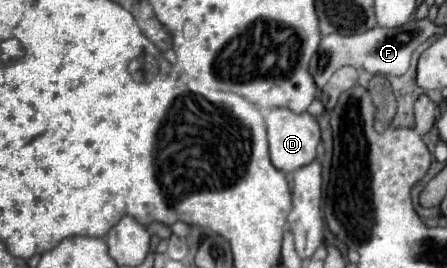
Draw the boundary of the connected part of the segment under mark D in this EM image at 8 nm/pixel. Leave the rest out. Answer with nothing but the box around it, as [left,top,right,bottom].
[266,108,320,174]

